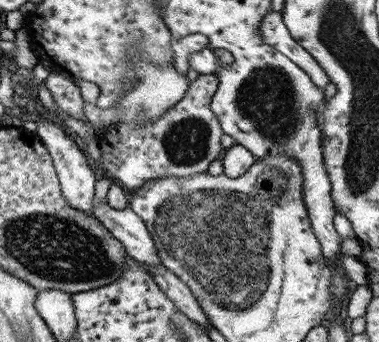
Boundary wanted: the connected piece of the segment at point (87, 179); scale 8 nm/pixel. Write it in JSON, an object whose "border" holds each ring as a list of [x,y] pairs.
{"border":[[[37,120],[35,123],[35,135],[39,137],[43,146],[47,149],[49,156],[51,157],[52,165],[54,166],[56,176],[58,179],[59,189],[61,196],[67,200],[69,208],[75,208],[87,216],[92,216],[93,209],[93,196],[95,174],[91,171],[85,156],[75,142],[67,136],[60,127],[47,122],[47,120]]]}

